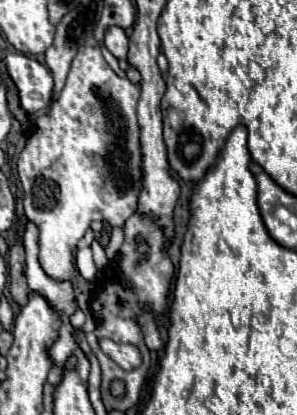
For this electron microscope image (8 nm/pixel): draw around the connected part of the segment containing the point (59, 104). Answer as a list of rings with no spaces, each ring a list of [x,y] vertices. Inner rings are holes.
[[[84,45],[72,61],[68,79],[60,95],[54,99],[50,113],[36,117],[34,135],[28,137],[24,151],[18,157],[18,175],[24,185],[24,211],[40,229],[40,263],[42,269],[58,279],[72,279],[74,263],[72,249],[84,237],[92,221],[108,221],[112,227],[122,227],[136,213],[140,173],[140,141],[136,123],[136,103],[140,87],[128,79],[120,79],[104,61],[100,47]]]

